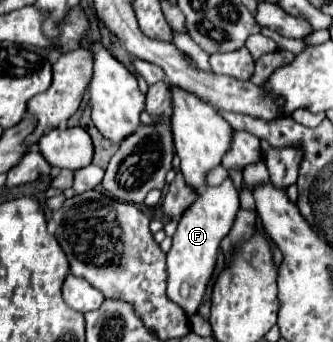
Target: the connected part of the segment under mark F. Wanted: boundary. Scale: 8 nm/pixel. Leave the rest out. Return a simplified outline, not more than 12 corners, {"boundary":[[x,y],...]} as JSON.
{"boundary":[[233,180],[205,188],[179,218],[167,294],[193,316],[229,234]]}

